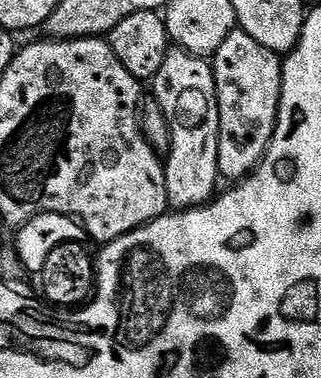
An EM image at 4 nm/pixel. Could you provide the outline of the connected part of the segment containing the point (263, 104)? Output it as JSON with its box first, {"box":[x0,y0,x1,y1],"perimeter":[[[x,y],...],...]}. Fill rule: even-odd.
{"box":[213,28,283,180],"perimeter":[[[236,28],[225,44],[217,48],[213,69],[221,116],[221,140],[217,144],[219,172],[224,179],[242,180],[263,161],[273,140],[283,91],[283,64],[280,55]]]}

